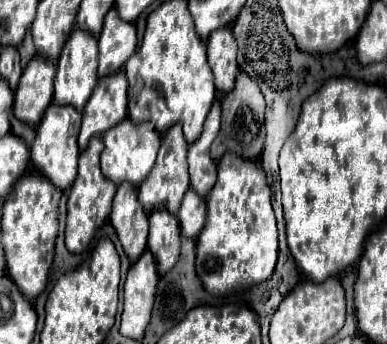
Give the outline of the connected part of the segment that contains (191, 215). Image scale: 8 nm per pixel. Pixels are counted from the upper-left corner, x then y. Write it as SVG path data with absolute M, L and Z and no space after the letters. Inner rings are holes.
M188 189L182 199L182 207L178 211L178 221L180 221L182 235L186 235L190 239L196 239L198 233L202 231L202 225L206 221L206 201L202 197L198 197L192 189Z

